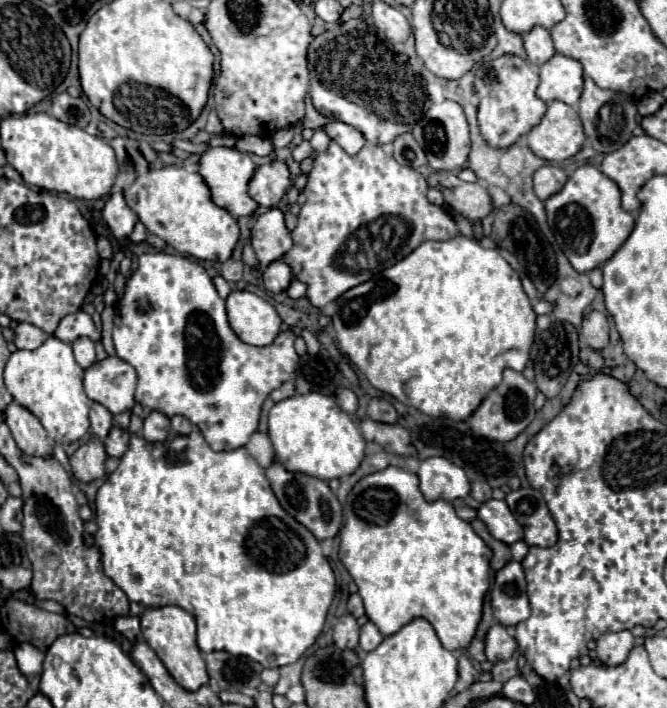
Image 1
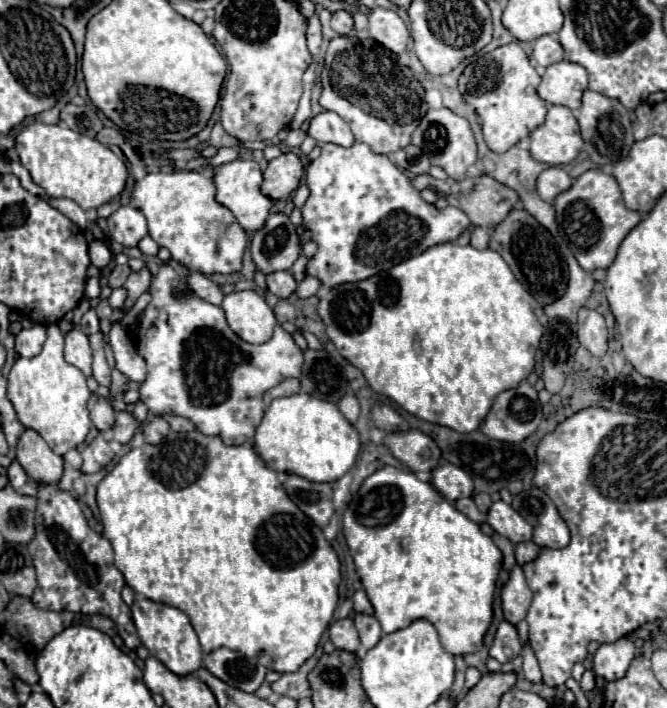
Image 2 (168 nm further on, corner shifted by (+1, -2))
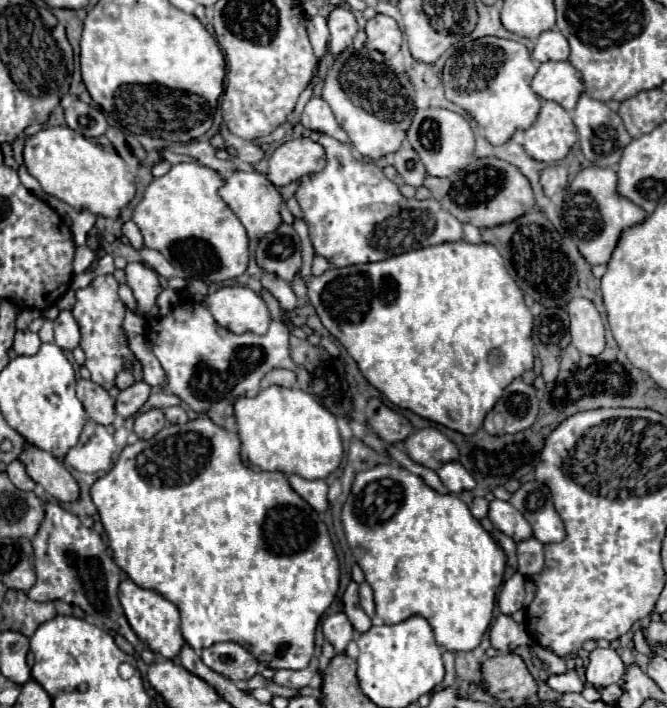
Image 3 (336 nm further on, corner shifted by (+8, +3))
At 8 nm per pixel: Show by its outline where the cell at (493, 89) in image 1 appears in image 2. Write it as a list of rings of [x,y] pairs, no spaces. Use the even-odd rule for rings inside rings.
[[[517,43],[497,47],[495,51],[477,57],[471,65],[465,67],[463,75],[459,77],[459,89],[465,101],[473,105],[481,117],[483,137],[491,151],[505,153],[545,121],[547,107],[545,101],[537,95],[539,81],[539,73]]]

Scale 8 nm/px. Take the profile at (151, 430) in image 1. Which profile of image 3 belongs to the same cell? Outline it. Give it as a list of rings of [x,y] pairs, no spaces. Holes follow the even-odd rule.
[[[148,410],[148,412],[142,412],[136,416],[136,422],[134,422],[134,432],[138,438],[142,440],[148,440],[152,438],[156,432],[160,432],[162,428],[166,426],[166,418],[164,418],[164,412],[162,410]]]

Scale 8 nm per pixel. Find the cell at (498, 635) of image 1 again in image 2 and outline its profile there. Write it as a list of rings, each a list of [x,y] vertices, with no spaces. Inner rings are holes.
[[[501,621],[497,627],[497,633],[495,633],[493,647],[489,649],[489,655],[493,659],[497,659],[499,663],[507,663],[507,661],[515,659],[519,653],[521,653],[521,643],[517,637],[517,629],[511,623]]]

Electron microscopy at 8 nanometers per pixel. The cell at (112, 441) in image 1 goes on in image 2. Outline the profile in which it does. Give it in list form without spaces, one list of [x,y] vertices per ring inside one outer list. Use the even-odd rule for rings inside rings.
[[[123,411],[123,413],[117,413],[117,421],[113,425],[113,441],[117,441],[119,445],[127,445],[133,437],[133,431],[135,431],[135,419],[131,413]]]

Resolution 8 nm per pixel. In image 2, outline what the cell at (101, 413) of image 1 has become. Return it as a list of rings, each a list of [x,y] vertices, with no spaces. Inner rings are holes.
[[[91,395],[91,399],[89,399],[89,415],[91,415],[93,425],[99,431],[107,431],[115,423],[115,411],[113,411],[113,407],[109,405],[107,399],[103,399],[99,395]]]

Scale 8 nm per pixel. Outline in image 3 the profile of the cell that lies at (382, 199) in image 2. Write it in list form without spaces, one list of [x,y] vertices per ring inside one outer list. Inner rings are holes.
[[[322,136],[318,140],[326,148],[326,168],[306,176],[296,192],[296,200],[304,212],[304,222],[310,230],[310,240],[314,244],[314,252],[324,256],[332,266],[352,266],[352,264],[366,264],[386,260],[410,250],[420,250],[426,246],[436,246],[444,242],[458,242],[462,240],[462,226],[448,210],[440,206],[438,200],[416,200],[404,198],[398,186],[382,174],[382,168],[374,162],[360,162],[352,156],[352,146],[342,144],[330,136]]]

